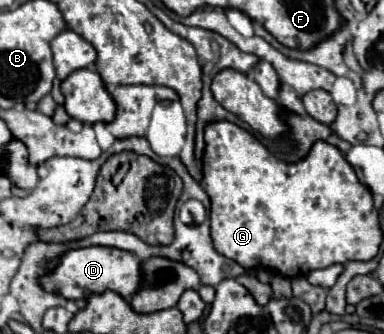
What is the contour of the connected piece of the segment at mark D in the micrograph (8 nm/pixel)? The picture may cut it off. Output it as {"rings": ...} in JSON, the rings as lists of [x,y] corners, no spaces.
{"rings":[[[82,247],[70,249],[60,255],[58,265],[40,275],[40,287],[50,293],[58,293],[64,299],[86,299],[90,293],[102,293],[106,289],[120,293],[122,297],[130,297],[136,293],[140,285],[140,259],[134,253],[116,249],[116,247]]]}

